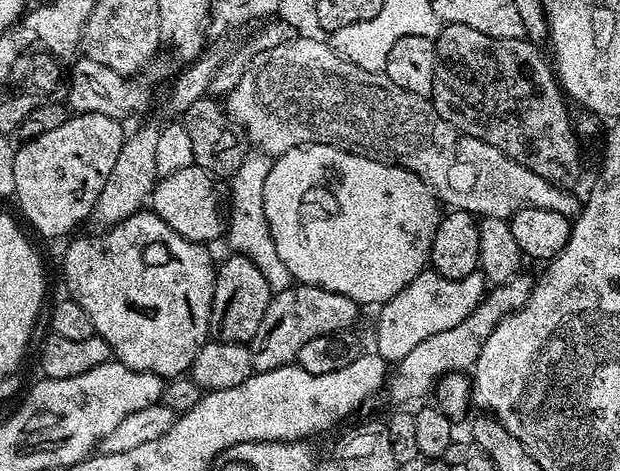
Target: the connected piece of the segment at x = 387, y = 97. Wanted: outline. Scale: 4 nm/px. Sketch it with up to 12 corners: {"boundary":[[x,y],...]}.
{"boundary":[[293,37],[226,114],[270,156],[321,143],[511,220],[581,200],[431,98]]}

